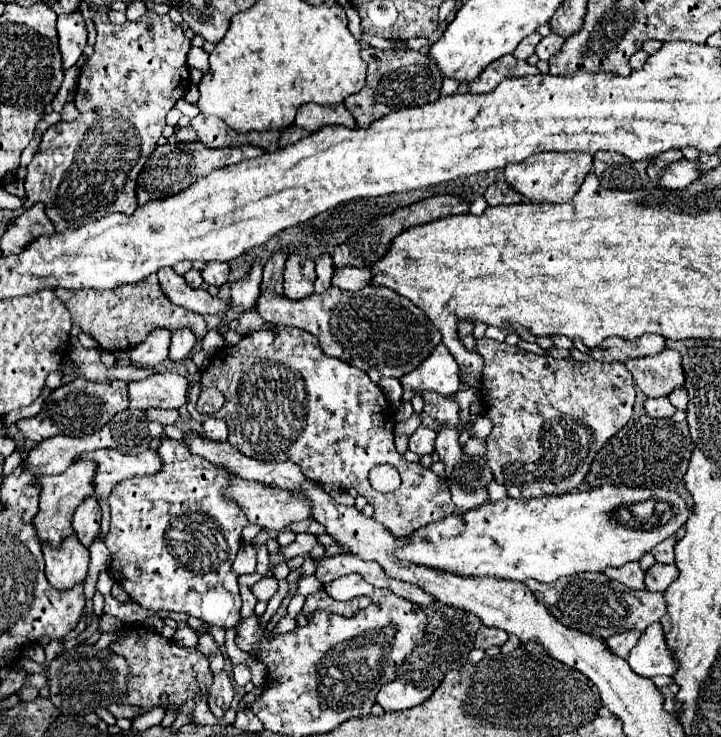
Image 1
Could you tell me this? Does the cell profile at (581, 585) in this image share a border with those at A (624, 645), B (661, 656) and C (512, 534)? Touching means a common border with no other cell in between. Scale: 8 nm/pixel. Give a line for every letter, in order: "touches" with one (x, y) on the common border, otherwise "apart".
A: touches (621, 632)
B: touches (649, 625)
C: touches (563, 576)

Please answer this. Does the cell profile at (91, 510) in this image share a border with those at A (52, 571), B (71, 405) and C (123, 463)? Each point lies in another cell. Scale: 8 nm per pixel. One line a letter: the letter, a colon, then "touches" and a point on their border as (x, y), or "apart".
A: touches (79, 542)
B: apart
C: touches (100, 514)

